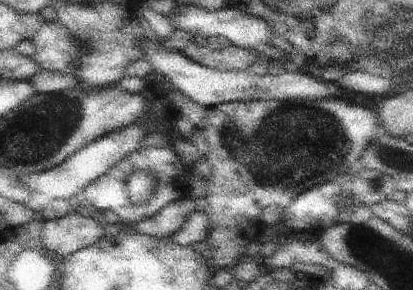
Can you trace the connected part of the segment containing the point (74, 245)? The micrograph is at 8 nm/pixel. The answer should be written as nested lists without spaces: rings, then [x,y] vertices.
[[[74,210],[62,218],[45,221],[41,241],[47,252],[65,258],[92,246],[106,234],[105,224],[99,224],[97,220],[82,216]]]

